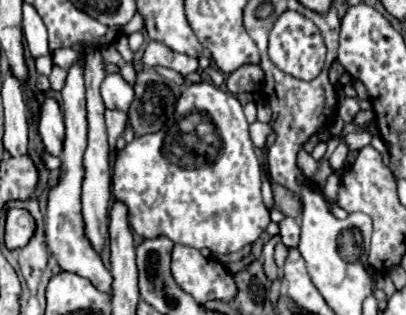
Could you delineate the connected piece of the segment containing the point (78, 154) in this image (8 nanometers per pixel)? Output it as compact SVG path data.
M72 65L68 69L68 79L62 89L62 111L64 111L64 123L66 123L66 137L64 137L64 149L62 149L62 173L58 177L58 183L48 193L48 205L44 213L44 239L48 253L58 261L58 265L64 271L78 273L82 277L88 277L92 285L98 291L110 293L112 289L112 275L104 267L98 251L88 243L84 235L84 217L80 211L80 187L84 181L84 147L86 147L86 135L88 135L88 123L86 123L86 101L84 101L84 67Z

